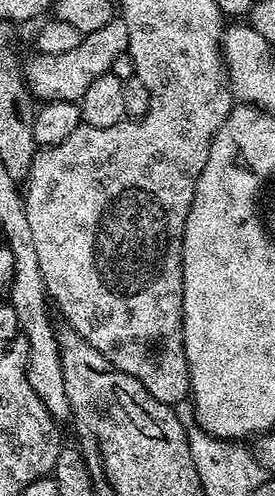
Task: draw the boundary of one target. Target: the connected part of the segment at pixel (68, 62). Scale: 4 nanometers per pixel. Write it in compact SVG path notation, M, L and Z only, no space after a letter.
M113 18L110 22L106 22L106 26L102 26L102 30L81 35L78 46L74 46L74 50L66 50L62 54L53 56L32 54L29 60L27 57L24 64L24 78L28 81L28 89L37 101L75 100L79 102L82 94L86 94L90 82L110 72L114 58L127 50L126 22L122 18Z

